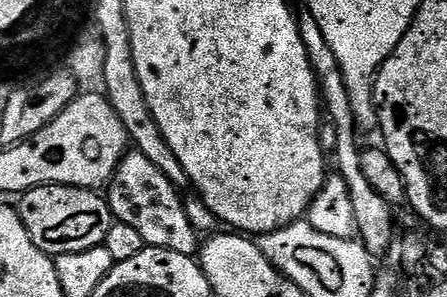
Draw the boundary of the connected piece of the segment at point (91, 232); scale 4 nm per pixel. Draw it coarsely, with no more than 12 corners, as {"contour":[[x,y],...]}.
{"contour":[[43,184],[17,207],[52,258],[100,247],[113,223],[98,191]]}

